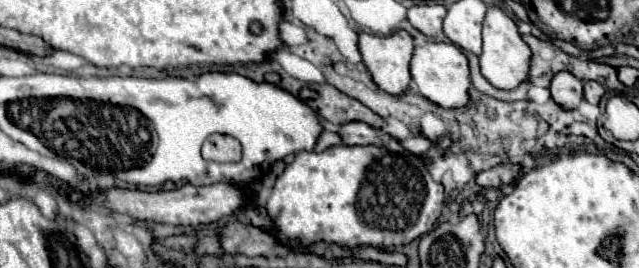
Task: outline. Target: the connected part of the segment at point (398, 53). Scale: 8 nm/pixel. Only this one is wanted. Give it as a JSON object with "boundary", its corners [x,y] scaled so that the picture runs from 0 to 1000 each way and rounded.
{"boundary":[[[618,116],[606,138],[562,123],[562,198],[584,302],[612,354],[640,332],[640,220],[646,205],[646,146],[637,116]]]}

